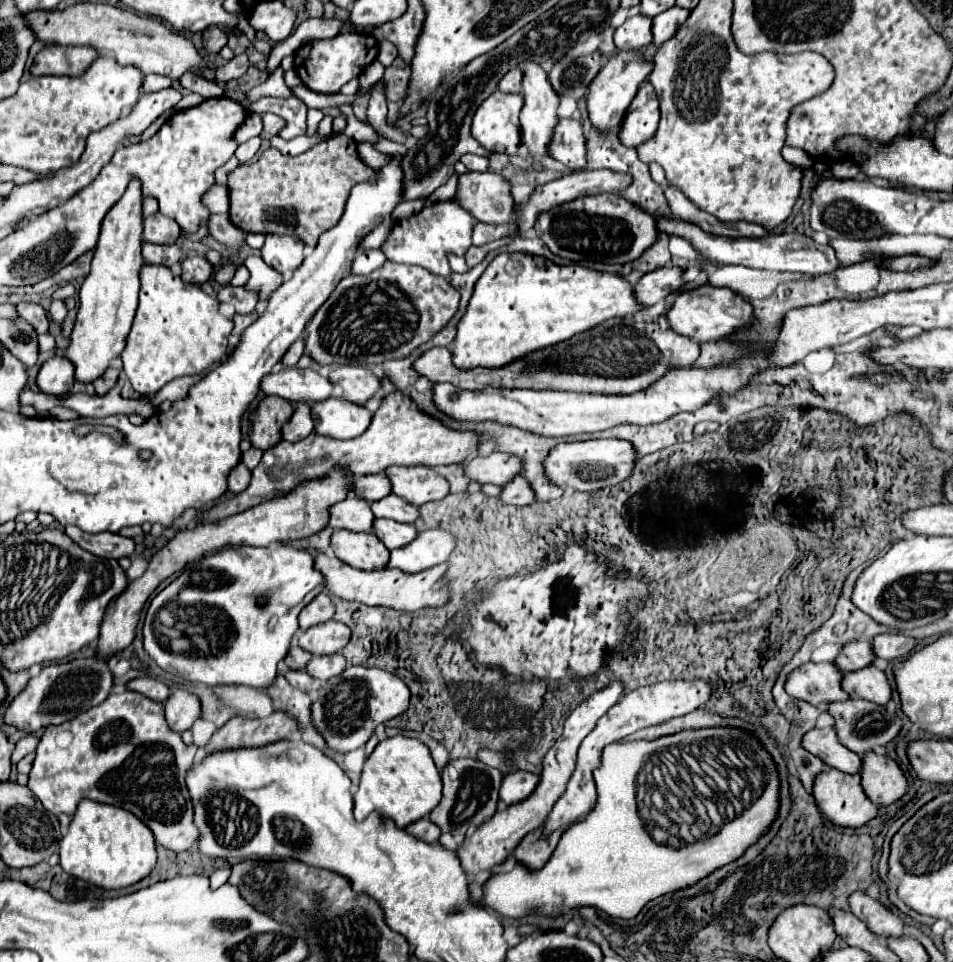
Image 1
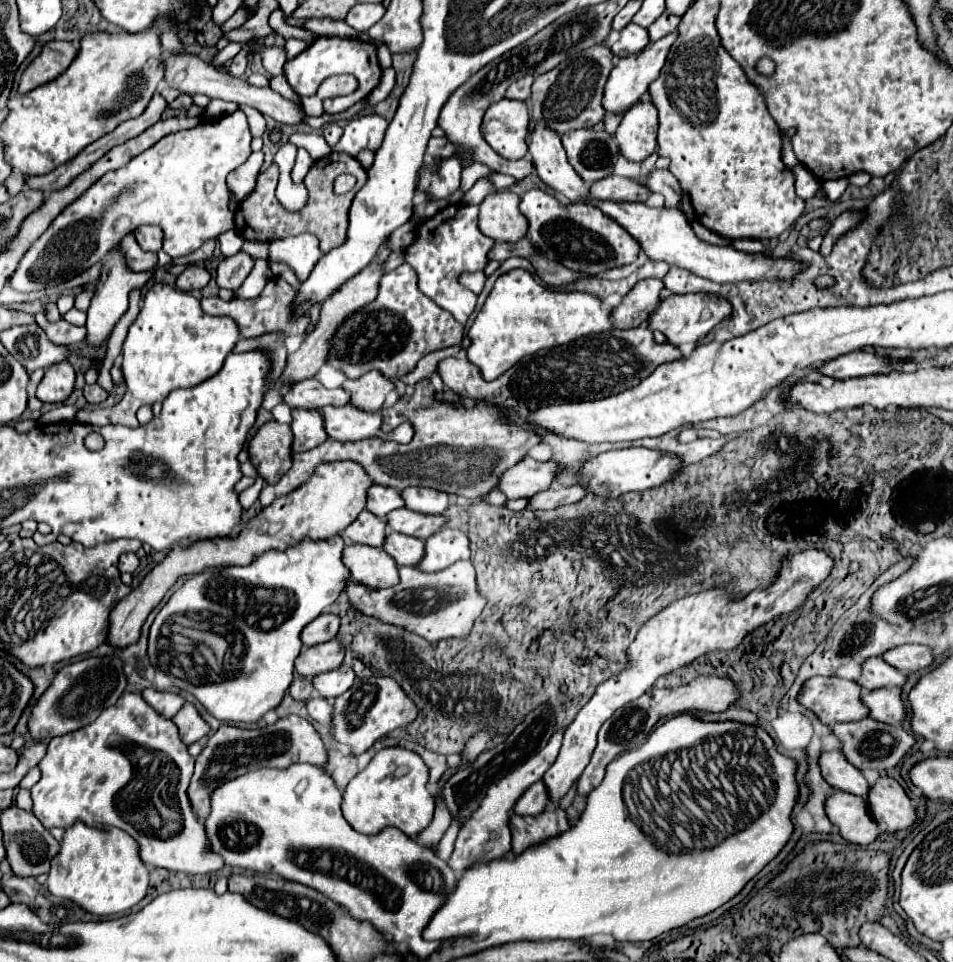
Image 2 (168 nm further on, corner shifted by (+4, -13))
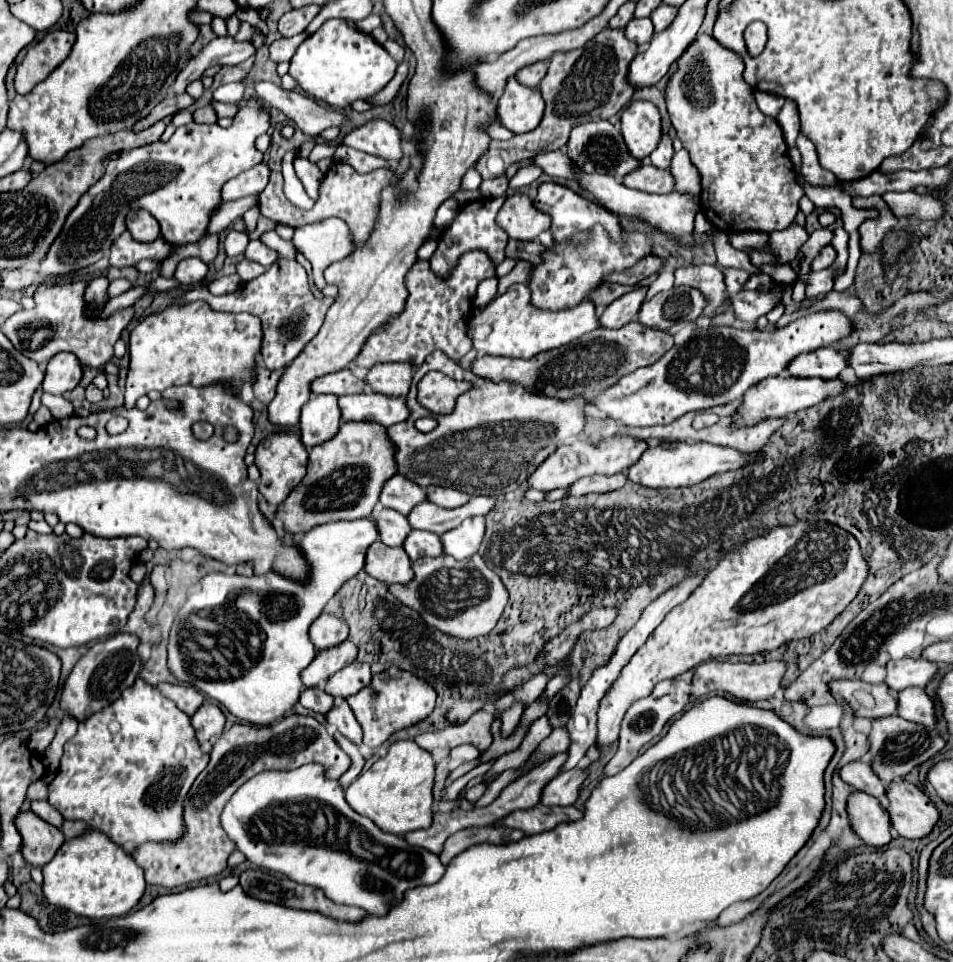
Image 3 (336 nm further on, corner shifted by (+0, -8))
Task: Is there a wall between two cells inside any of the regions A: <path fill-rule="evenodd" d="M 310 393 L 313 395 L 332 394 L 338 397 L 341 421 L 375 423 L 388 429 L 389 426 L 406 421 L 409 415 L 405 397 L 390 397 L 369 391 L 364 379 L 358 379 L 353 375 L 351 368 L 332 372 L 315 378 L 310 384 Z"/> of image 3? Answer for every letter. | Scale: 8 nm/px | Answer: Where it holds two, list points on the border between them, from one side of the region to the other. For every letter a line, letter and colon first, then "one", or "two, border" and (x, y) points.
A: two, border (368, 391), (341, 395), (339, 397)

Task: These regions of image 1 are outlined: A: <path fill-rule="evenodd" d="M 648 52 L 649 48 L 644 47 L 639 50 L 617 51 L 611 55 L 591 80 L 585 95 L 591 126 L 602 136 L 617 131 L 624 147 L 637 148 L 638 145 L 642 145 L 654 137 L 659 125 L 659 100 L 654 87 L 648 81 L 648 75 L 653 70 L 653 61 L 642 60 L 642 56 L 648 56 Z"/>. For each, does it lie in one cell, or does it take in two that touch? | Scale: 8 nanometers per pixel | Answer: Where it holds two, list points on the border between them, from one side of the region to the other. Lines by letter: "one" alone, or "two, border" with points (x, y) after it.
A: two, border (647, 80), (645, 79), (637, 87), (635, 95), (625, 109), (617, 129), (618, 131)

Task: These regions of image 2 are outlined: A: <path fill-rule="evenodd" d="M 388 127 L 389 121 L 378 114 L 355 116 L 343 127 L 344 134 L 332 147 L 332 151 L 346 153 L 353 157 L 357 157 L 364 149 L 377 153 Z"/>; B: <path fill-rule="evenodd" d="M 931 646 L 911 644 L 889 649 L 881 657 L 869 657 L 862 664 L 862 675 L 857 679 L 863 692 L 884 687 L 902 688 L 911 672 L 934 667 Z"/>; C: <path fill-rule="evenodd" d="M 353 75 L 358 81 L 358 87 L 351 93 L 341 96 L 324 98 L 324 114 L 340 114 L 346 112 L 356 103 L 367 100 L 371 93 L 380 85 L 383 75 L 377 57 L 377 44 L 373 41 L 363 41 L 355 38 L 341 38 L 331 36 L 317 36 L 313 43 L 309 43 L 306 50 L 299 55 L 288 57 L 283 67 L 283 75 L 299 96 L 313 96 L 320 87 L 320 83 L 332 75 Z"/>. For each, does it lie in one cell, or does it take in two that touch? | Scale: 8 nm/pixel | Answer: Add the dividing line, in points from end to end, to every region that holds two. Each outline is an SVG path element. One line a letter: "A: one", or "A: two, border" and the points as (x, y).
A: one
B: two, border (881, 656), (883, 660), (908, 674)
C: one

